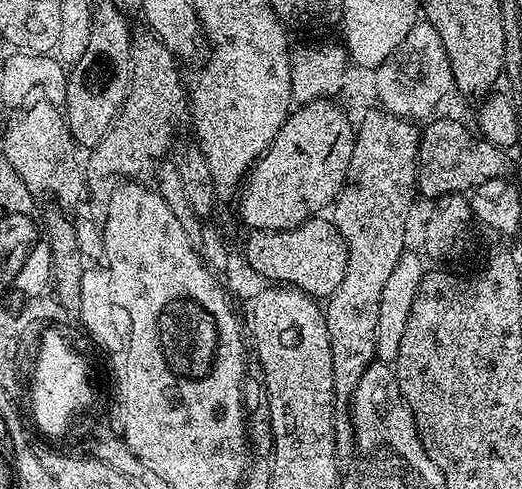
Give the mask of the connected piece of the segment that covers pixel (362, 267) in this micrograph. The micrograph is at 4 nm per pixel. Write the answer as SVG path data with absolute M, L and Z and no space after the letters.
M382 108L369 112L369 116L365 117L355 131L347 180L333 203L333 221L347 245L345 280L341 280L335 293L325 302L329 348L333 348L333 388L335 401L339 404L350 403L355 396L357 384L361 384L361 376L365 376L365 368L369 368L371 363L376 361L377 312L381 312L381 292L385 292L385 284L389 276L393 276L397 260L401 260L401 256L408 249L407 217L411 214L411 190L413 194L417 186L420 133L420 127L414 121L388 114Z

